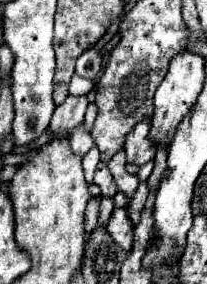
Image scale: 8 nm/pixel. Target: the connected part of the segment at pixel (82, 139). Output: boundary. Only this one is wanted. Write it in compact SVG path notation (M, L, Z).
M81 126L81 128L77 128L77 130L71 134L69 142L71 142L71 148L73 148L73 152L75 152L77 156L87 154L87 150L93 146L93 138L85 132L85 128L83 128L83 126Z

